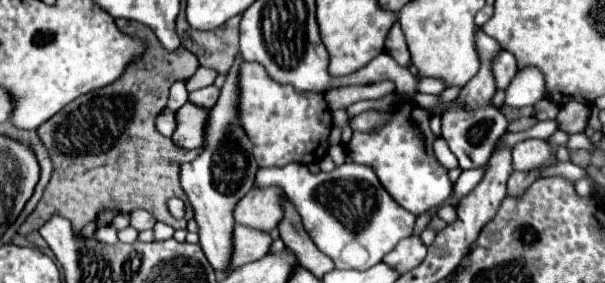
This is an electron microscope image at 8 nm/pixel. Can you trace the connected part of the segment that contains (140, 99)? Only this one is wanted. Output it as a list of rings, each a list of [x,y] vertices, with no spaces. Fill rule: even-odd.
[[[117,20],[117,26],[125,34],[147,40],[149,50],[139,62],[125,70],[123,78],[105,88],[79,96],[39,126],[39,138],[49,148],[55,170],[35,212],[21,226],[21,236],[39,230],[39,226],[55,212],[69,218],[75,232],[81,232],[87,222],[97,218],[109,206],[119,212],[145,208],[157,220],[173,226],[175,230],[185,228],[187,220],[193,218],[191,204],[187,202],[185,216],[175,220],[167,210],[167,200],[171,196],[177,196],[183,202],[187,200],[187,194],[179,184],[177,162],[191,162],[203,148],[183,150],[175,146],[171,138],[157,132],[155,120],[167,106],[171,84],[177,80],[187,82],[199,68],[199,60],[195,54],[187,52],[185,46],[175,52],[163,50],[161,42],[155,38],[155,32],[139,22]]]

